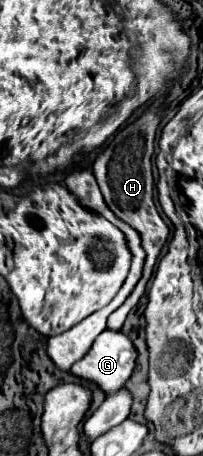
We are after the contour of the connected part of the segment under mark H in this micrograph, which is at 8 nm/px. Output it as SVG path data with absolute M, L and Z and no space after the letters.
M155 104L153 108L149 108L135 120L131 120L127 126L123 126L111 138L109 146L97 156L97 160L93 164L93 174L105 196L105 204L115 212L117 218L121 218L123 222L127 222L131 228L135 228L139 232L139 236L143 240L143 250L147 252L147 262L143 264L143 274L141 274L141 280L139 280L135 292L131 292L127 296L127 300L107 320L107 328L111 328L111 330L119 330L123 326L129 310L133 308L133 300L139 300L143 296L145 286L151 278L155 260L169 238L169 228L163 222L163 218L159 216L155 202L153 202L155 182L153 182L153 174L151 174L151 158L153 158L153 142L155 142L157 126L159 126L159 112L157 112L157 104Z

